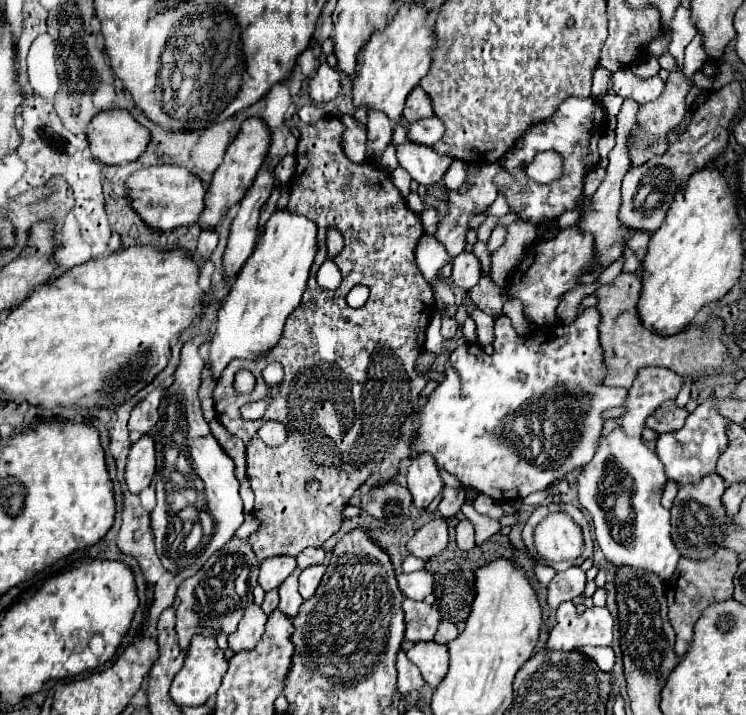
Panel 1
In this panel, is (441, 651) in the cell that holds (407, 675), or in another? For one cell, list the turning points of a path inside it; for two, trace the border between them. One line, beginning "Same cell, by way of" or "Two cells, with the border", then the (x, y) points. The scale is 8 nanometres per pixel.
Two cells, with the border (406, 646), (407, 657), (410, 659), (410, 662), (413, 662), (420, 669), (425, 684)

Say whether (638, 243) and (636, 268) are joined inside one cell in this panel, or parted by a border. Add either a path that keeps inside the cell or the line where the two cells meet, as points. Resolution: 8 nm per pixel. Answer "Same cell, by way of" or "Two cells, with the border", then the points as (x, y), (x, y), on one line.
Two cells, with the border (626, 244), (629, 248), (629, 251), (632, 251), (639, 259), (641, 259)

